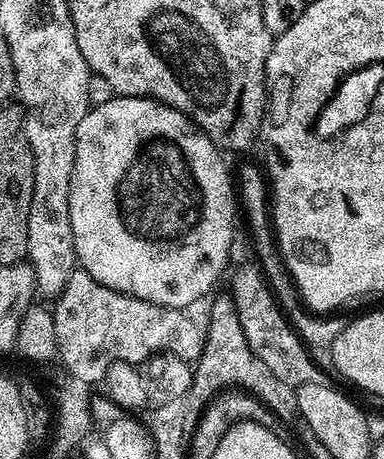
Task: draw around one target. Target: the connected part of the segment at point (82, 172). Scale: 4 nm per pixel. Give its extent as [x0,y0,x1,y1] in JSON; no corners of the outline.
[70,95,238,309]

